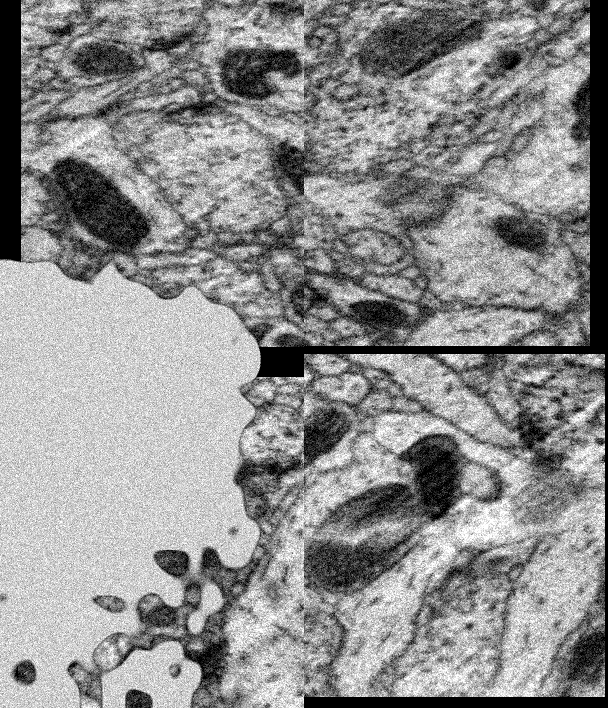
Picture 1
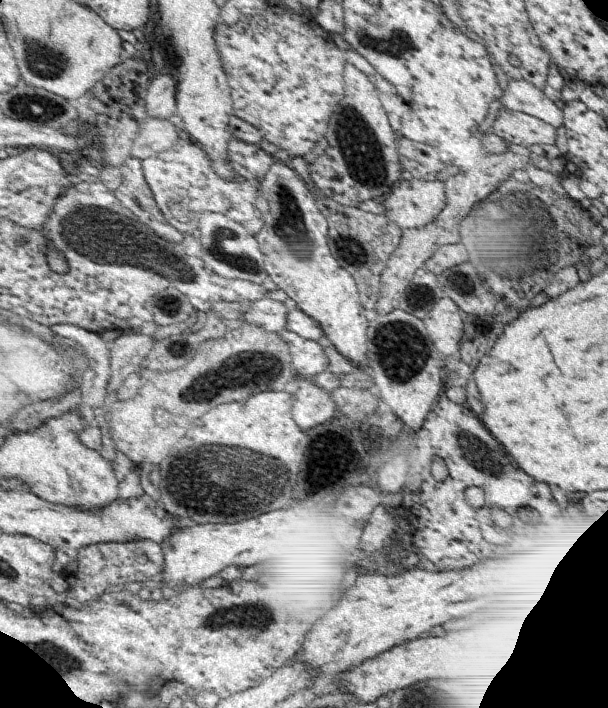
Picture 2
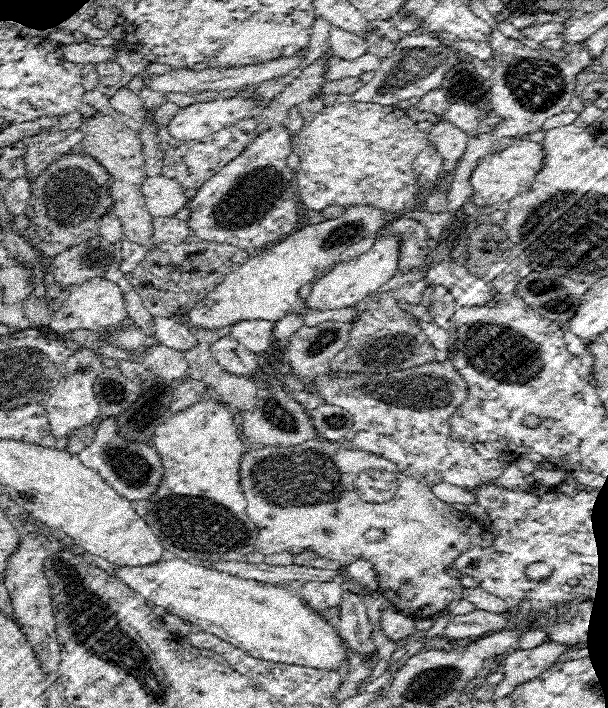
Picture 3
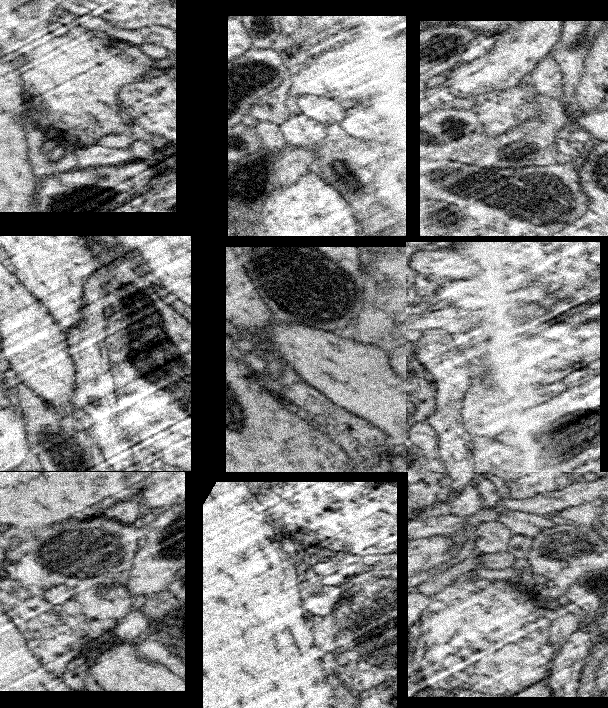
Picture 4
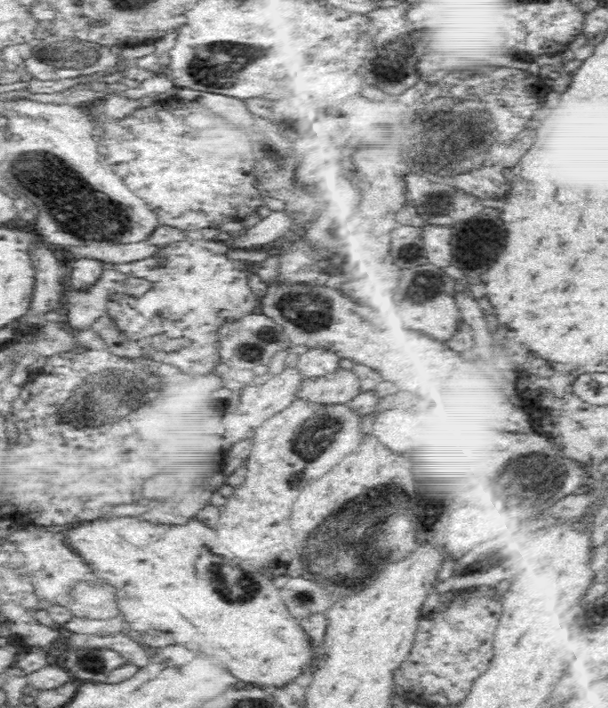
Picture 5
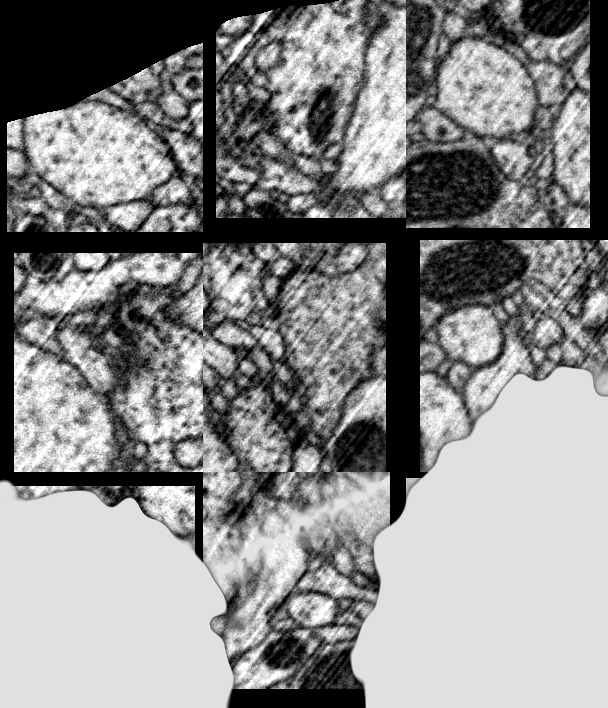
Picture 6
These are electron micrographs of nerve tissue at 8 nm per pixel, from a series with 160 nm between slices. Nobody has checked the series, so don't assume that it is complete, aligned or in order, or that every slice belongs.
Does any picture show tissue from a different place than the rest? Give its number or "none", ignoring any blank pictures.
6

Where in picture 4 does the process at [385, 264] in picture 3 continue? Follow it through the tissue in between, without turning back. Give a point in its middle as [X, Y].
[518, 51]

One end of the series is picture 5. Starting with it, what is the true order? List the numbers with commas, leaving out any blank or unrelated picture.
5, 1, 2, 4, 3

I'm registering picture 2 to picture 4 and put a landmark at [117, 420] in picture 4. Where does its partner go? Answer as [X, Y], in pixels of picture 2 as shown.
[256, 688]

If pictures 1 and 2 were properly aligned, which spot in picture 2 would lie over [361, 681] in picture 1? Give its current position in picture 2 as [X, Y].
[139, 603]

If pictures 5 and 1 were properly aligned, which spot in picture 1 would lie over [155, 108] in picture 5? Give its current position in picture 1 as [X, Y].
[184, 111]

